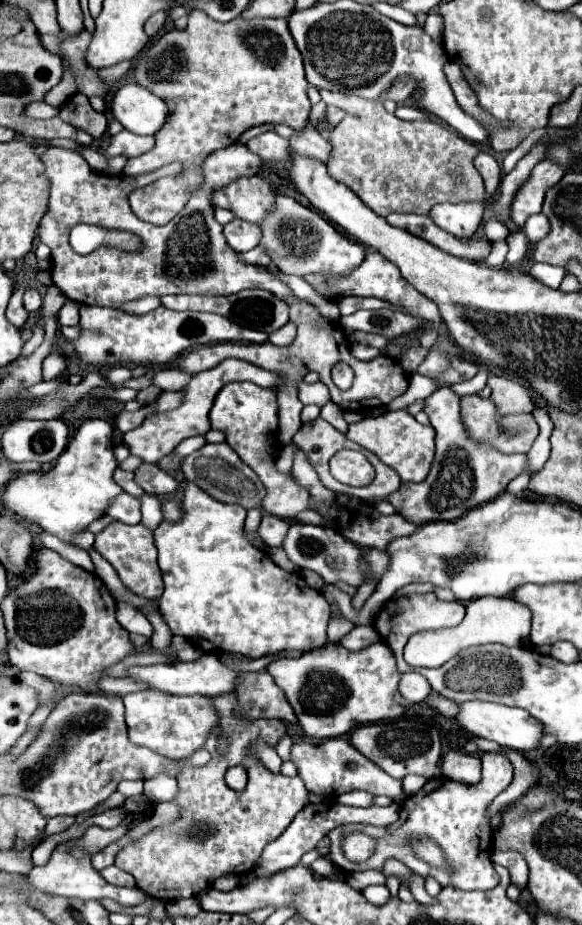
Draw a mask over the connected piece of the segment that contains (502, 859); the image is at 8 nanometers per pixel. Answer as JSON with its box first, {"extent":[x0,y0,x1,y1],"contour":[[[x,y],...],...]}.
{"extent":[491,851,527,889],"contour":[[[493,851],[491,861],[497,865],[503,865],[509,869],[511,883],[517,885],[519,889],[525,889],[527,885],[527,865],[519,853],[513,851]]]}

